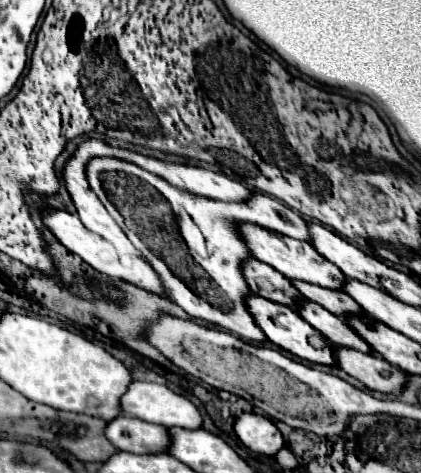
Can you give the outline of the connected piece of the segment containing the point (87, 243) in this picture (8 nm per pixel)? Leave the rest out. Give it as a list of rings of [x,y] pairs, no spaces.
[[[44,208],[42,210],[42,222],[54,232],[54,236],[70,250],[70,252],[76,252],[82,260],[86,260],[94,270],[106,274],[108,278],[114,278],[114,280],[124,280],[124,282],[130,282],[146,292],[152,292],[168,302],[174,302],[170,298],[170,294],[166,294],[166,288],[162,286],[162,280],[158,278],[158,274],[154,274],[154,270],[150,268],[147,260],[142,254],[116,254],[116,250],[110,246],[110,242],[106,242],[102,236],[86,230],[86,226],[80,222],[80,218],[76,214],[70,214],[70,212],[62,212],[62,210],[54,210],[54,208]]]

